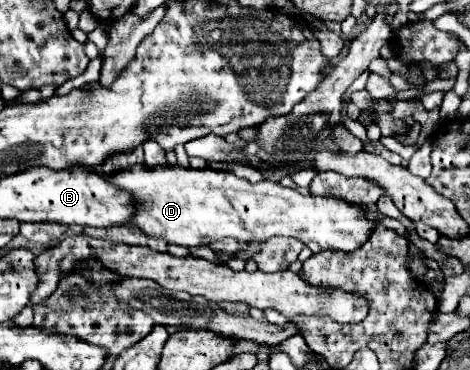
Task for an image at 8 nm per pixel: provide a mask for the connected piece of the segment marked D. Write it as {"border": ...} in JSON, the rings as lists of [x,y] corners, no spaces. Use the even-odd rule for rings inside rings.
{"border":[[[132,167],[106,179],[116,187],[134,193],[140,203],[128,225],[140,227],[148,237],[166,239],[168,243],[186,247],[210,245],[224,237],[248,243],[284,235],[300,239],[312,253],[326,249],[350,253],[364,245],[378,225],[376,219],[366,217],[366,207],[356,207],[336,197],[318,197],[312,193],[302,195],[300,191],[286,189],[274,181],[250,183],[230,171],[216,171],[212,167]]]}

